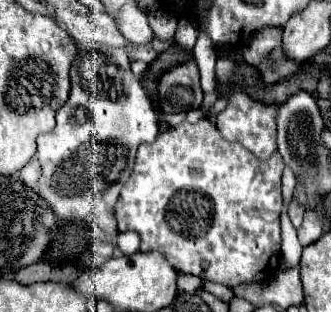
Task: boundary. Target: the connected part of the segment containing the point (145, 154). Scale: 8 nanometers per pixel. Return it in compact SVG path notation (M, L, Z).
M199 119L193 125L183 121L159 133L153 143L139 147L133 173L121 189L115 207L119 231L139 233L141 251L163 253L179 273L191 273L229 289L241 283L267 281L275 277L281 259L279 215L283 209L283 165L279 153L273 153L267 161L259 161L239 143L227 143L211 119Z

